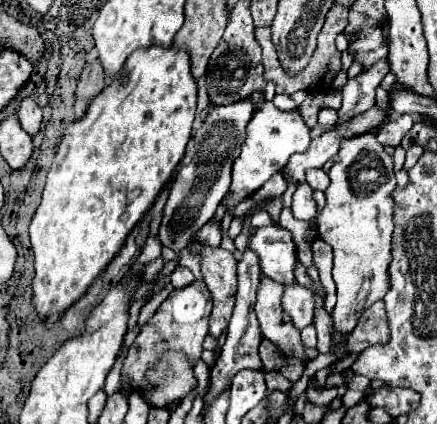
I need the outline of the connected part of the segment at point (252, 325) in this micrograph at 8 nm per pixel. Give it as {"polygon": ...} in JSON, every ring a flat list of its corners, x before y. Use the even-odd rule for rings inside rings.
{"polygon":[[246,248,242,260,238,262,238,292,236,292,236,306,228,324,228,338,226,344,222,346,222,354,216,362,216,366,212,368,212,386,208,390,208,394,204,396,204,402,210,400,212,396,216,396,216,392,220,392,220,388,226,388,228,382,232,380,232,376,242,370,242,368,254,368,254,370,262,370,268,391,279,390,287,394,291,387,291,382,286,379,280,372,266,372,263,369,260,356,258,356,258,346,262,340,262,332,260,332,260,324,256,320,254,314,254,302,256,302,256,288,260,284,260,258,254,250]]}

